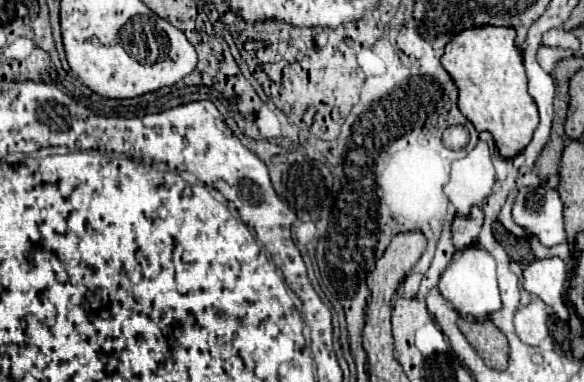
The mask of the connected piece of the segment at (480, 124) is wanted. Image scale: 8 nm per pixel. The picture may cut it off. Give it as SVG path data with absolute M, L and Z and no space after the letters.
M481 26L461 30L445 46L441 64L457 84L459 110L473 122L475 130L491 132L503 158L519 154L533 138L539 112L535 100L527 92L527 74L521 50L515 44L513 28Z

